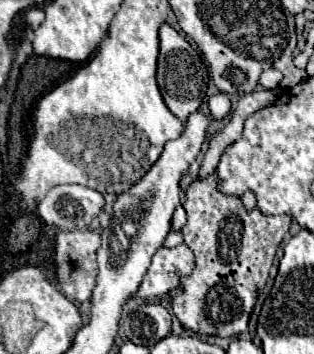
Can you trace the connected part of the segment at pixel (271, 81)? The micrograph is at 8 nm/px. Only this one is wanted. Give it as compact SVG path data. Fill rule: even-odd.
M267 69L267 71L263 71L263 73L261 73L259 83L261 83L265 89L277 89L281 79L283 79L281 71L277 71L277 69Z

